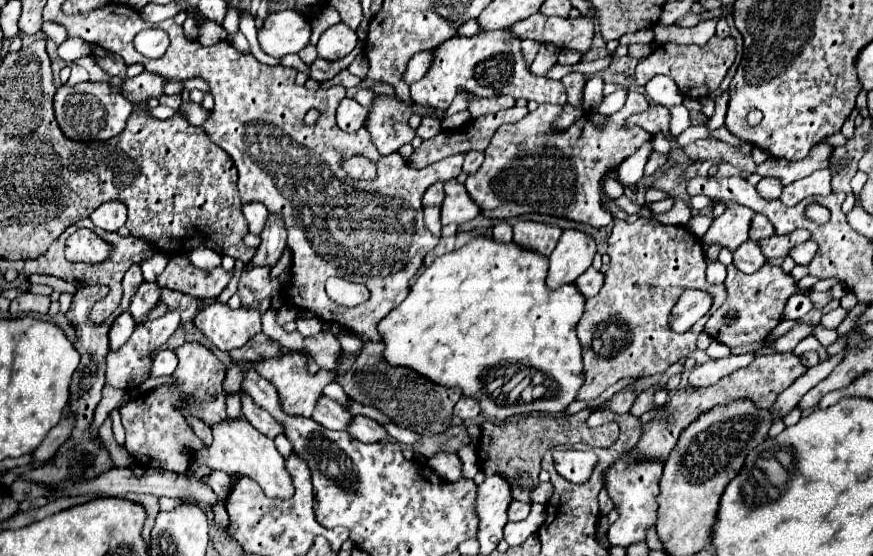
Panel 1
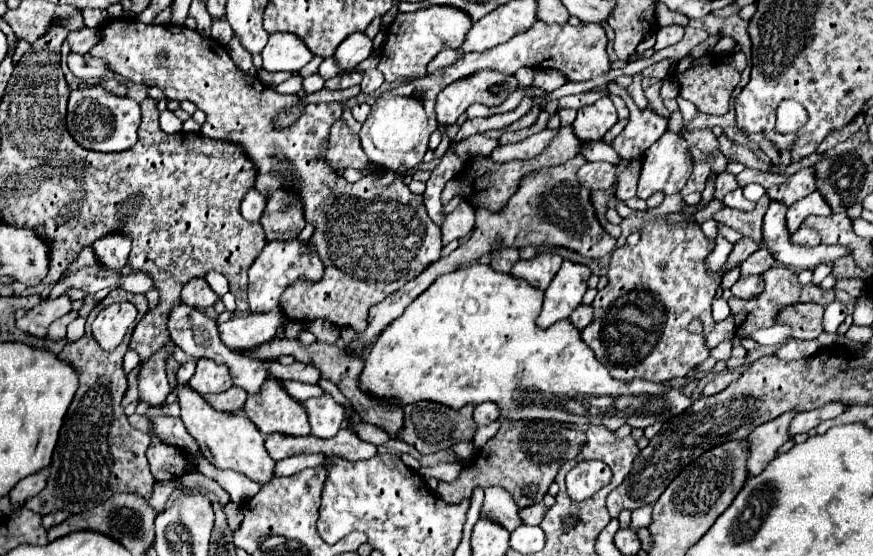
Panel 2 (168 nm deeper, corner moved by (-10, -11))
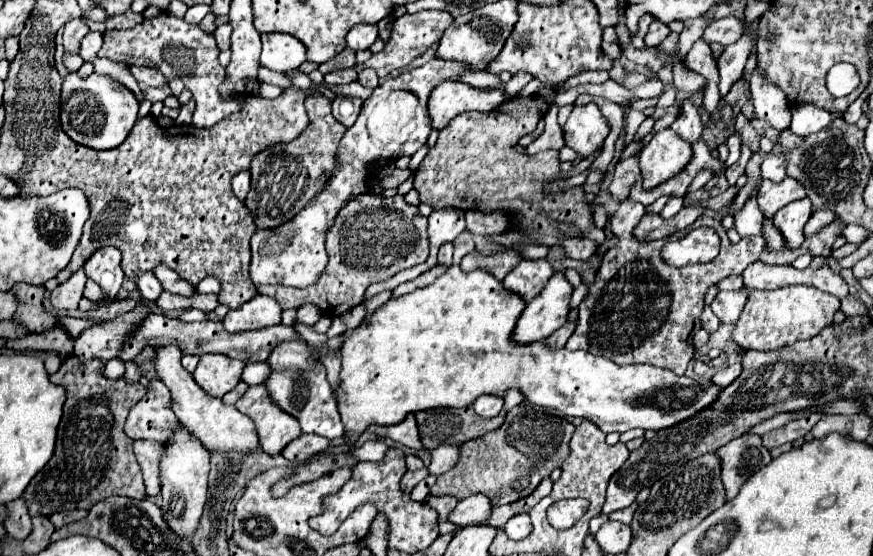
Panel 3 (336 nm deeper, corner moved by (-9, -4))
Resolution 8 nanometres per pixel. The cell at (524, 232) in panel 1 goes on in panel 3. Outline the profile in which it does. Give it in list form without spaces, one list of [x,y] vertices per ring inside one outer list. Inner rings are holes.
[[[523,259],[503,279],[503,287],[511,293],[517,293],[525,303],[529,303],[533,297],[537,297],[543,291],[551,275],[553,275],[553,267],[547,259],[535,259],[535,261]]]

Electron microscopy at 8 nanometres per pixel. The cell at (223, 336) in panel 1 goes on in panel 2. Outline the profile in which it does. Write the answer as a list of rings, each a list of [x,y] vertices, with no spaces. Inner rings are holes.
[[[280,310],[264,312],[264,314],[248,314],[234,316],[222,324],[218,324],[222,342],[234,352],[248,352],[260,344],[270,342],[280,324],[284,322],[284,314]]]

